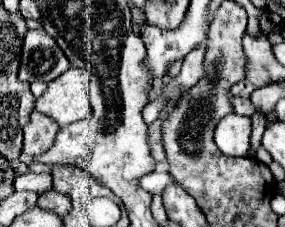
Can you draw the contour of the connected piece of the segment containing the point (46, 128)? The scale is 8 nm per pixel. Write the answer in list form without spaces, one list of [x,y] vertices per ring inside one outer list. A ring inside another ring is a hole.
[[[34,110],[32,120],[24,128],[22,154],[28,158],[36,158],[36,156],[40,156],[40,152],[46,152],[54,144],[58,130],[60,130],[60,126],[54,120],[50,120],[48,116]]]

